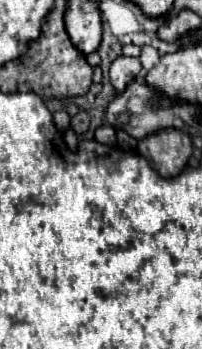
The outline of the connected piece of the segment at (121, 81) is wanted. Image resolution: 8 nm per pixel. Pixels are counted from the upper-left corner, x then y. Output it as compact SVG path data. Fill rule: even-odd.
M121 56L111 64L111 72L109 72L111 84L117 88L117 92L123 92L139 72L141 72L141 62L137 58Z

